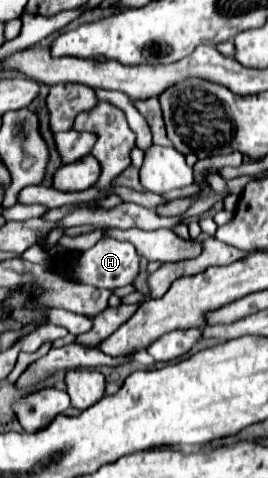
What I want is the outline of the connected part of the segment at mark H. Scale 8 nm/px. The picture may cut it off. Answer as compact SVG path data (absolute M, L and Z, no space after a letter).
M100 240L72 260L70 268L82 284L114 290L132 284L140 270L140 258L130 242Z

